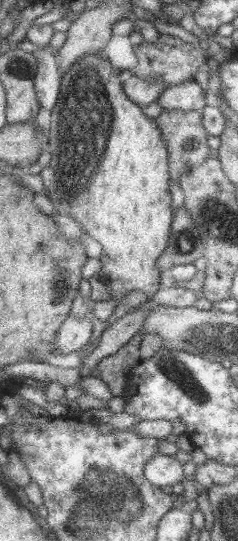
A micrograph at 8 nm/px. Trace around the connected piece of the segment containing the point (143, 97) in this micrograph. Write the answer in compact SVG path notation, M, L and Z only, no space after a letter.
M129 69L119 71L118 78L126 98L140 107L154 102L158 95L166 88L166 86L161 84L159 78L144 80L134 76Z

